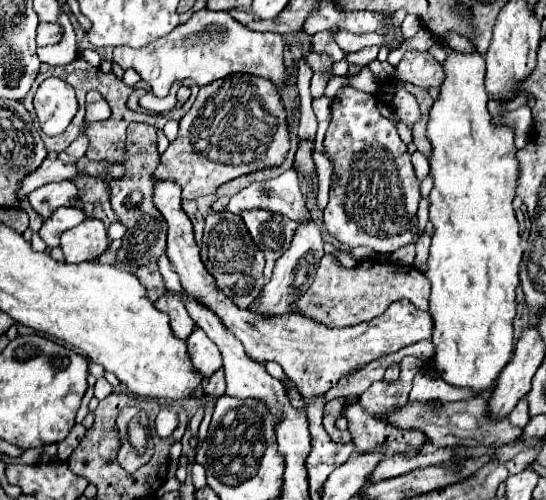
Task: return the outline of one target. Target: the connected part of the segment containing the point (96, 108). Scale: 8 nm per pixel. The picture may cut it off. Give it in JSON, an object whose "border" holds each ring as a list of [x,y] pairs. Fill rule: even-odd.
{"border":[[[89,92],[86,95],[86,114],[87,122],[106,120],[111,116],[111,108],[105,98],[99,92]]]}

